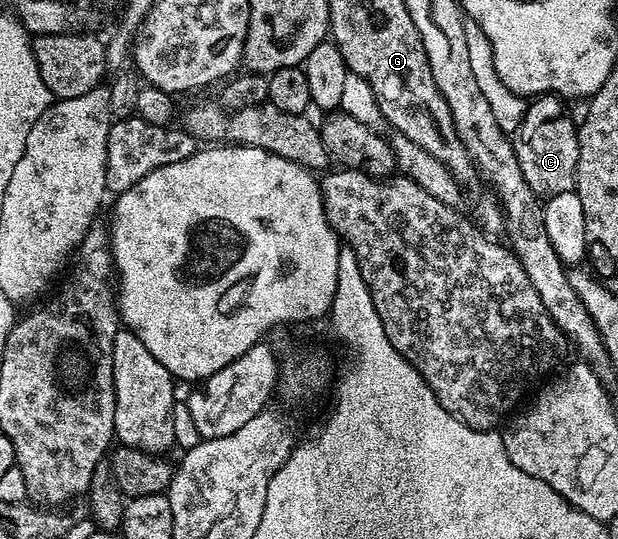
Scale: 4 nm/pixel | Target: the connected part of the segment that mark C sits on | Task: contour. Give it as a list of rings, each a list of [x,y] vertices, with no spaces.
[[[541,94],[526,107],[525,117],[512,137],[513,149],[519,158],[519,170],[527,178],[527,186],[539,198],[548,198],[574,190],[579,162],[578,125],[565,113],[562,97]]]

